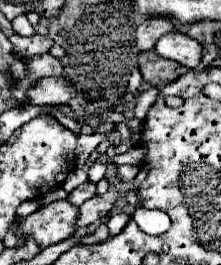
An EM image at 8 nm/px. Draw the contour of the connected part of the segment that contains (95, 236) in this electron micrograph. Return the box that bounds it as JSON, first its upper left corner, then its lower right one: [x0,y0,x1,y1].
[80,222,110,244]

